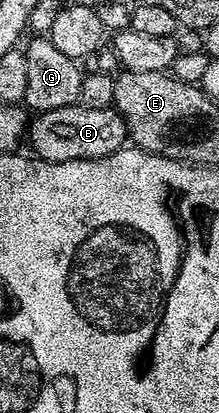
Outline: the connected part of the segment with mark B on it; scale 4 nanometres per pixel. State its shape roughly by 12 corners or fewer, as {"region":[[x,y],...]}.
{"region":[[112,106],[45,110],[26,131],[47,162],[105,158],[128,129]]}

